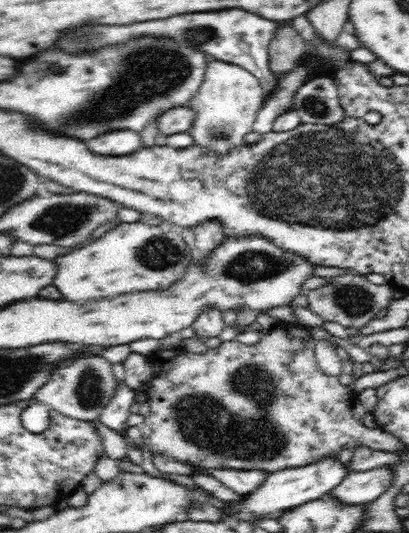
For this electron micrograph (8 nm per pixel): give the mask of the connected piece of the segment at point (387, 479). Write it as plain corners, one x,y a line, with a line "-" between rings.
393,465
377,466
364,471
352,470
339,486
331,490
330,495
341,499
343,503
367,504
377,500
379,495
393,486
393,482

